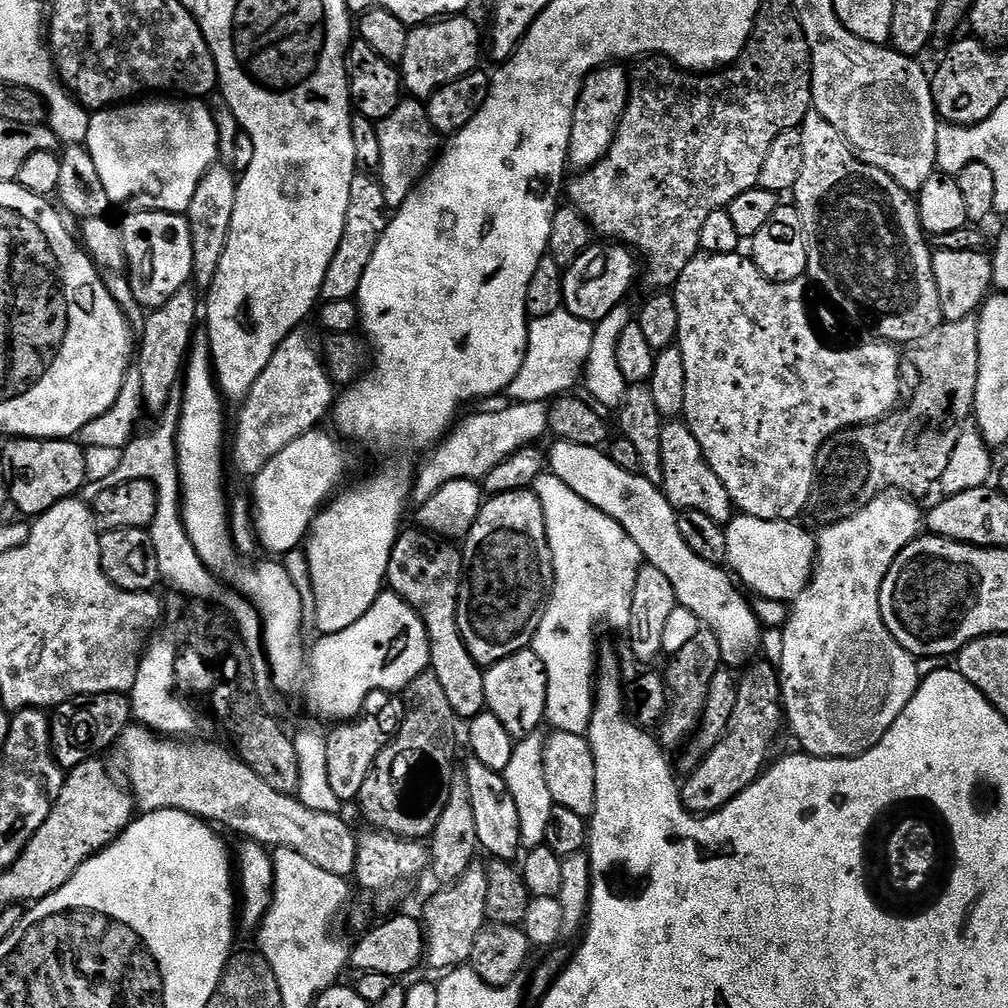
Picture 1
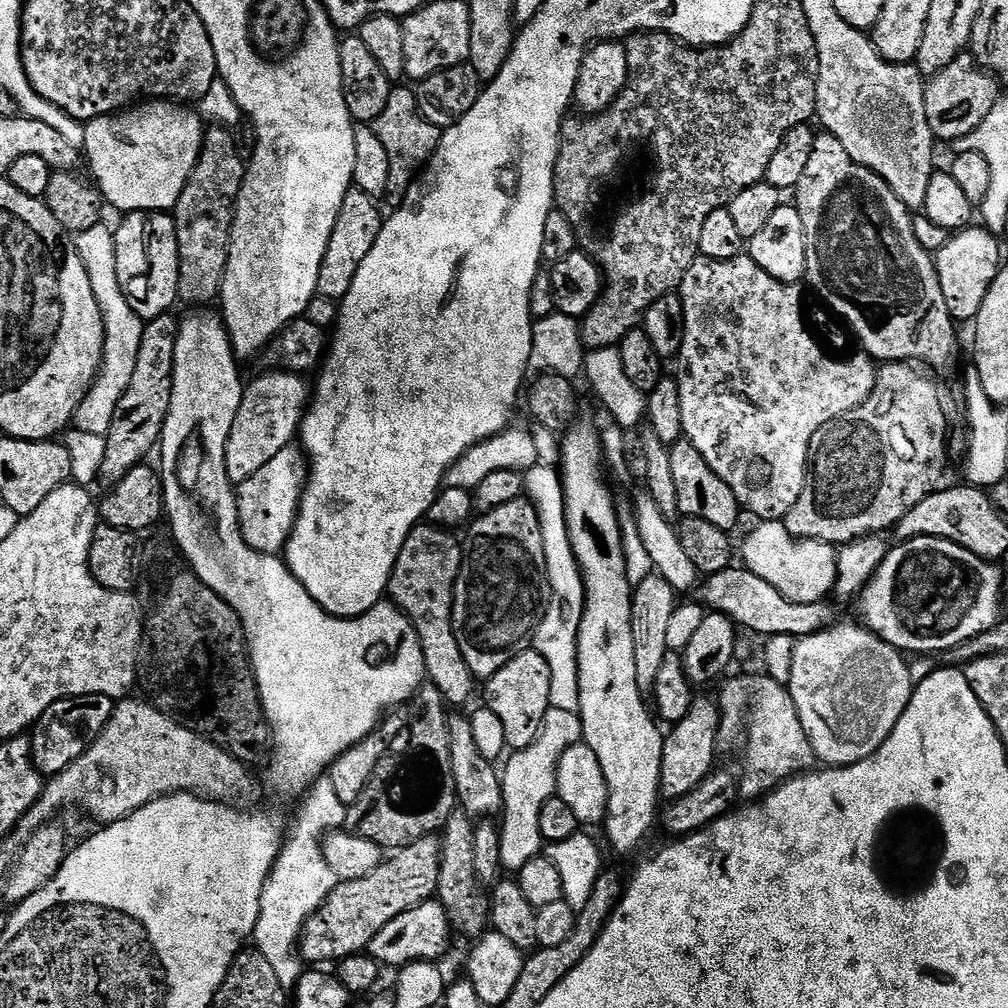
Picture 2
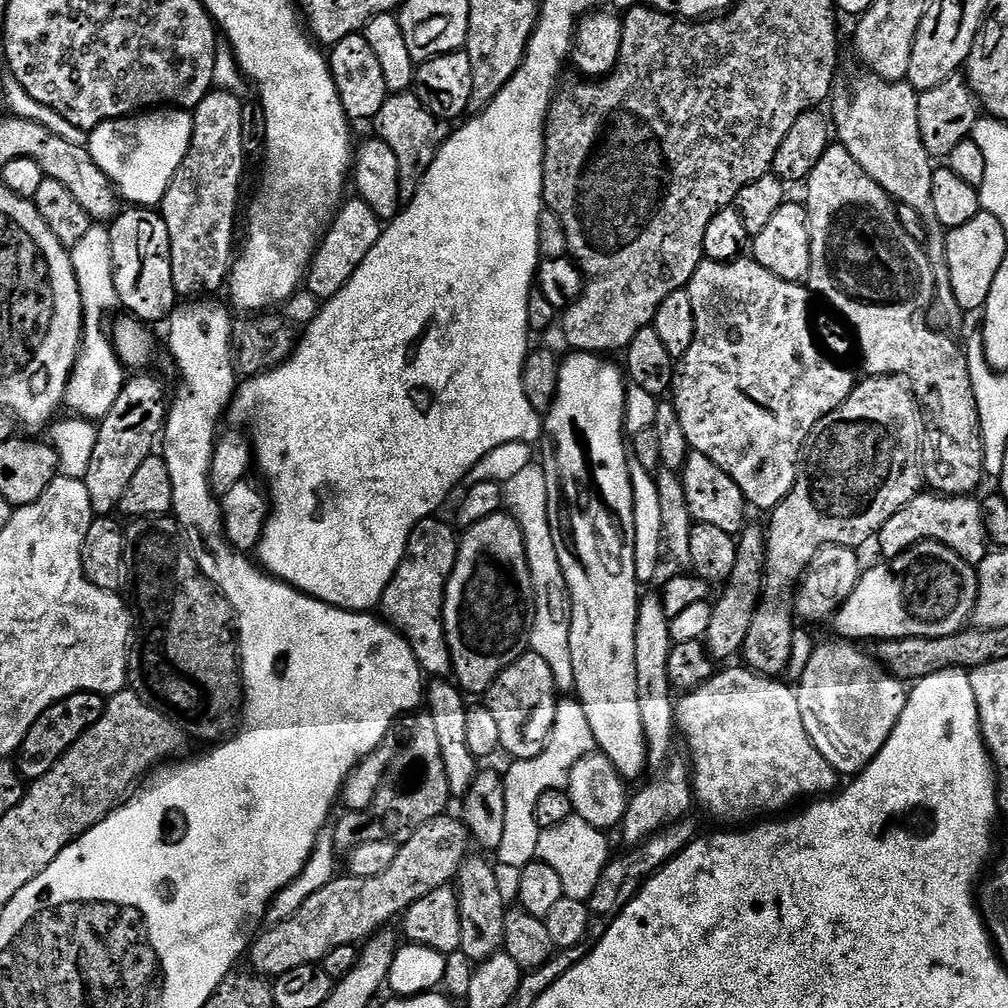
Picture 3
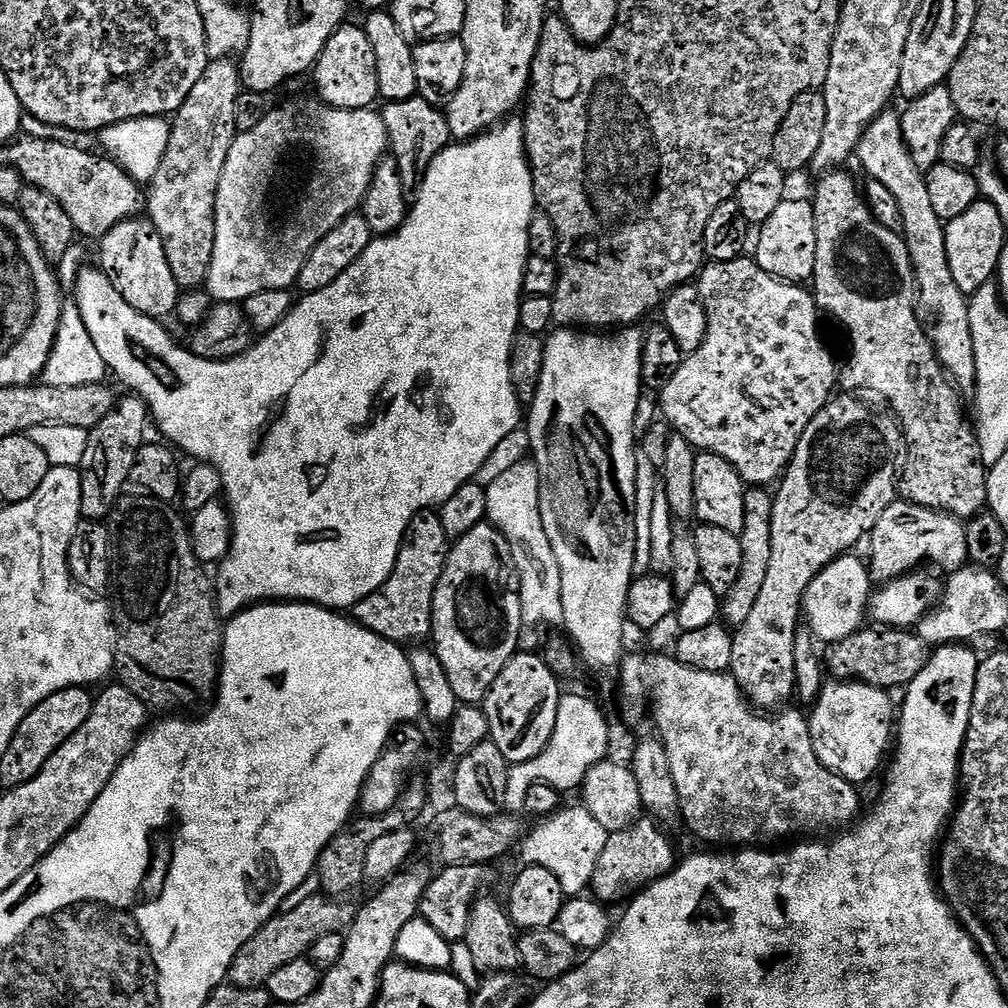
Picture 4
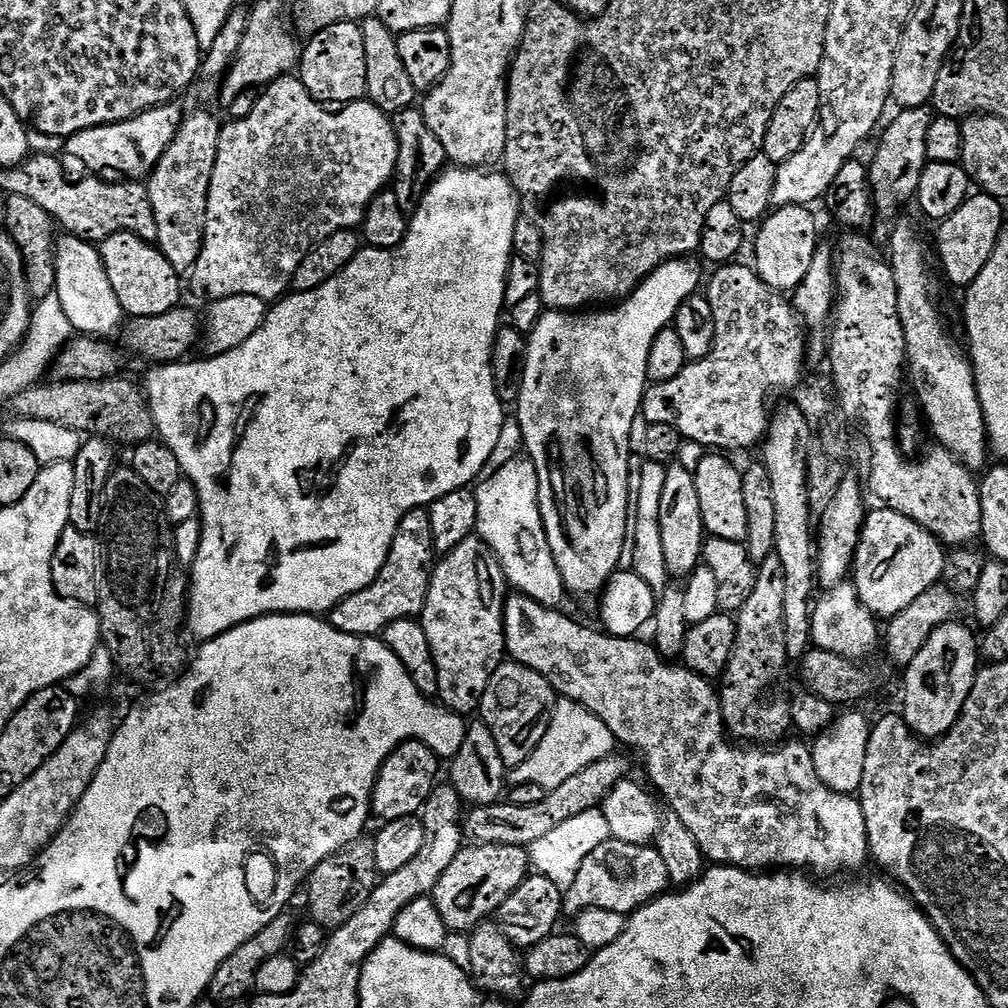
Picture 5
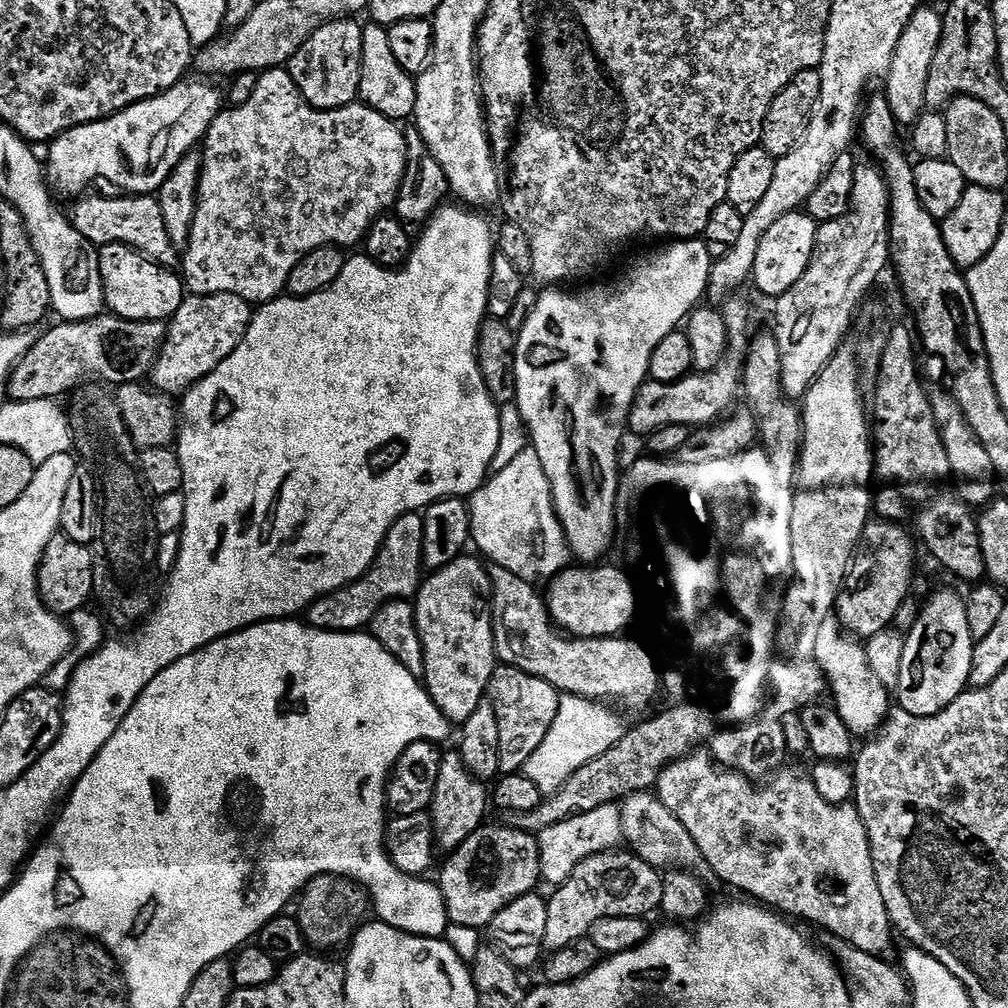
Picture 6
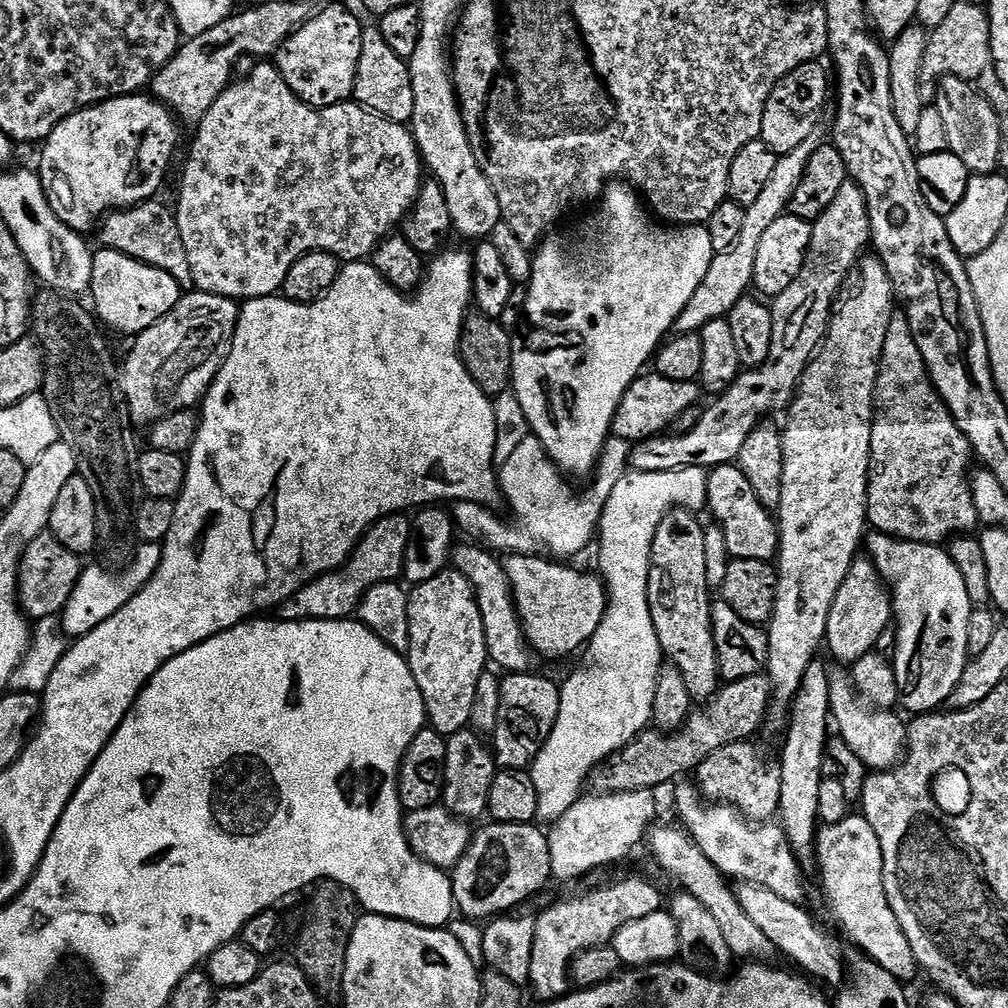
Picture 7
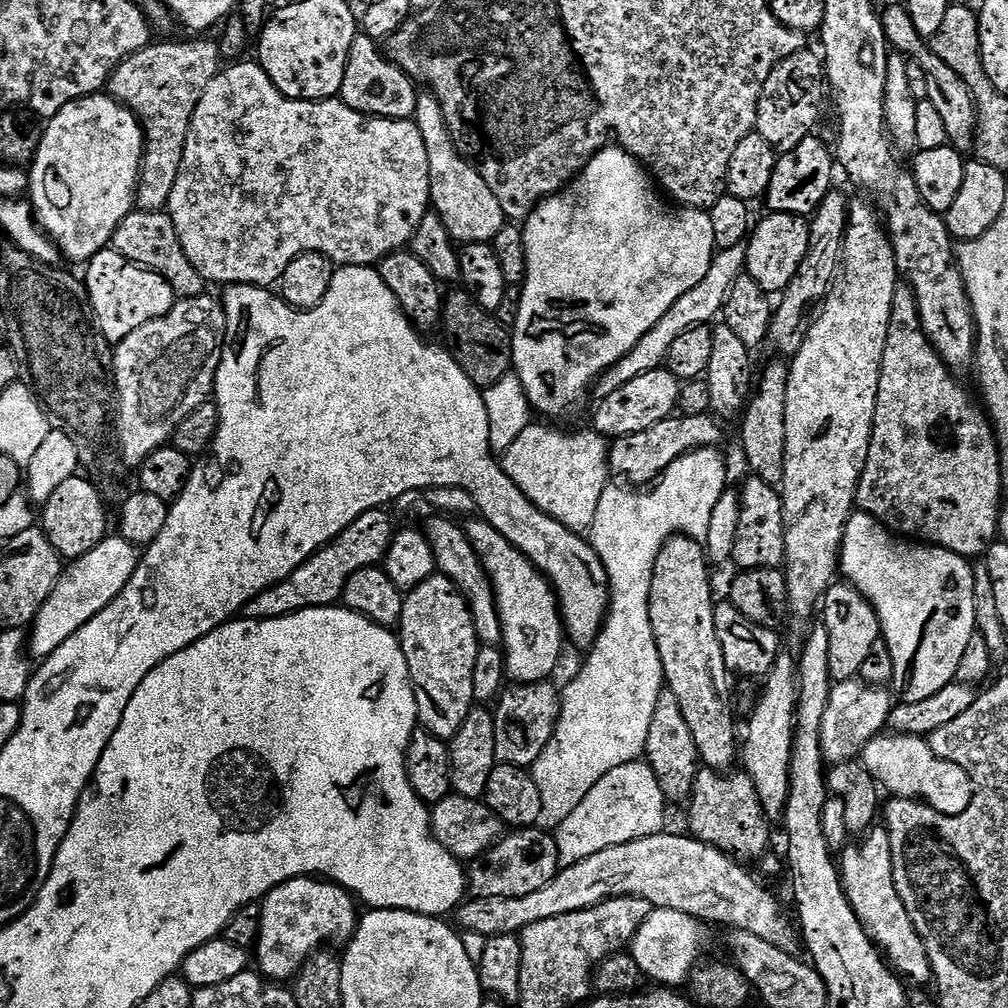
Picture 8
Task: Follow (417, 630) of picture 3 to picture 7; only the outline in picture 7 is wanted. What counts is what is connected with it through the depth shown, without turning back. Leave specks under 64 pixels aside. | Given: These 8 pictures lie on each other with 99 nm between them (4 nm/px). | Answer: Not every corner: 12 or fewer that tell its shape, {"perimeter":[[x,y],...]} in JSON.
{"perimeter":[[383,516],[344,567],[285,604],[280,620],[346,620],[370,586],[404,574],[412,521]]}

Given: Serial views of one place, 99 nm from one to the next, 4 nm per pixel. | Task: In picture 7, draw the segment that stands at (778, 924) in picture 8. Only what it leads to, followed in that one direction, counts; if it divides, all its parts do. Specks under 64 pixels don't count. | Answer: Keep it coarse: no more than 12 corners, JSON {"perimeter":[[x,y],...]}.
{"perimeter":[[766,886],[734,891],[777,953],[813,981],[845,983],[845,953],[804,906]]}

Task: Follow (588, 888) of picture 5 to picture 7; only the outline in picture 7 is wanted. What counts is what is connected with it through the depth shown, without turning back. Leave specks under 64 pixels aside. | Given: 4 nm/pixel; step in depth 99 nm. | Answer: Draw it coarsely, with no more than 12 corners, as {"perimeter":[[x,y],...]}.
{"perimeter":[[640,876],[592,888],[535,917],[528,984],[570,991],[576,953],[661,911]]}

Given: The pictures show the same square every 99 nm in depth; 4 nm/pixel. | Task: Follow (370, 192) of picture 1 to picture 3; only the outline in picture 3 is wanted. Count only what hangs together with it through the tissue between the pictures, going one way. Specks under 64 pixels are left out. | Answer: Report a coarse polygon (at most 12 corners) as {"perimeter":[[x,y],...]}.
{"perimeter":[[359,198],[328,225],[306,290],[334,298],[374,250],[382,221]]}

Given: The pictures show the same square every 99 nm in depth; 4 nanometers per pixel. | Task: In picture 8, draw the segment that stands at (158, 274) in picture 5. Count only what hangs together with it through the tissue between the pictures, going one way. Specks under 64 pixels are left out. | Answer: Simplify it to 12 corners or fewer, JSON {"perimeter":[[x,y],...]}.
{"perimeter":[[111,246],[84,284],[113,346],[162,318],[178,297],[166,278]]}

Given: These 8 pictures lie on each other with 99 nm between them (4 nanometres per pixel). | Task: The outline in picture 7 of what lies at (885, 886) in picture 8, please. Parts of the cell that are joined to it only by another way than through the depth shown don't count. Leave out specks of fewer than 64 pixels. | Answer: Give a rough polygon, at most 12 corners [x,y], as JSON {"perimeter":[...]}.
{"perimeter":[[863,814],[815,847],[832,916],[886,974],[914,950],[886,898],[882,846]]}

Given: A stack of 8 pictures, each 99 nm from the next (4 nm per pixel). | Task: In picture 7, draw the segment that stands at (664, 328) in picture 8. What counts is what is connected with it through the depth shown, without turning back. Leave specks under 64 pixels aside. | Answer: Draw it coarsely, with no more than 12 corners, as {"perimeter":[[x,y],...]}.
{"perimeter":[[815,139],[781,155],[674,325],[699,332],[753,287],[758,242],[785,215]]}

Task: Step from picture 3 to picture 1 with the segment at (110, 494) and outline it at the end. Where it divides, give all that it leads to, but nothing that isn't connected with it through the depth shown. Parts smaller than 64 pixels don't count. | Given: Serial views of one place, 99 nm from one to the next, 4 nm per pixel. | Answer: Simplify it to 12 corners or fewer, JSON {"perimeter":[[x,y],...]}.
{"perimeter":[[186,286],[147,313],[134,368],[145,409],[177,391],[202,304]]}

